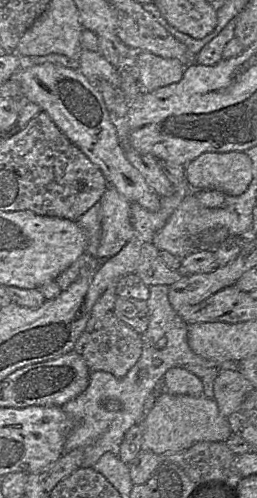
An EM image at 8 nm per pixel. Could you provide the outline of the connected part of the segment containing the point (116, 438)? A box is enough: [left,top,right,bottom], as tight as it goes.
[61,284,238,468]

